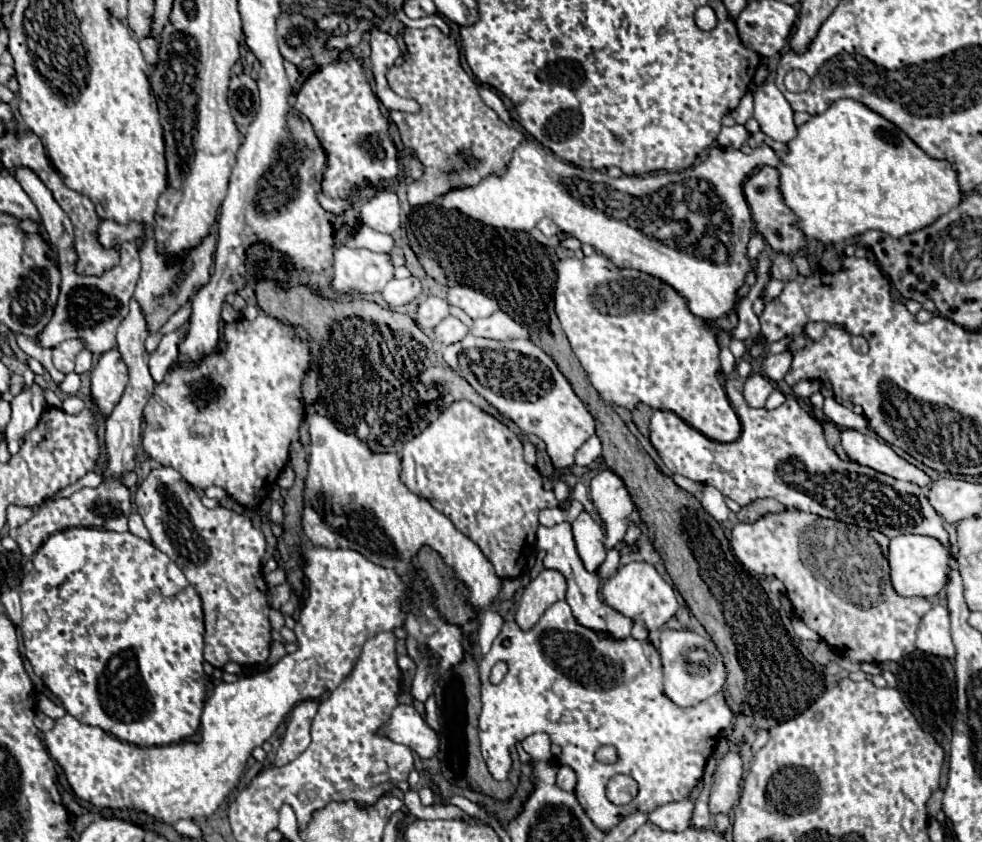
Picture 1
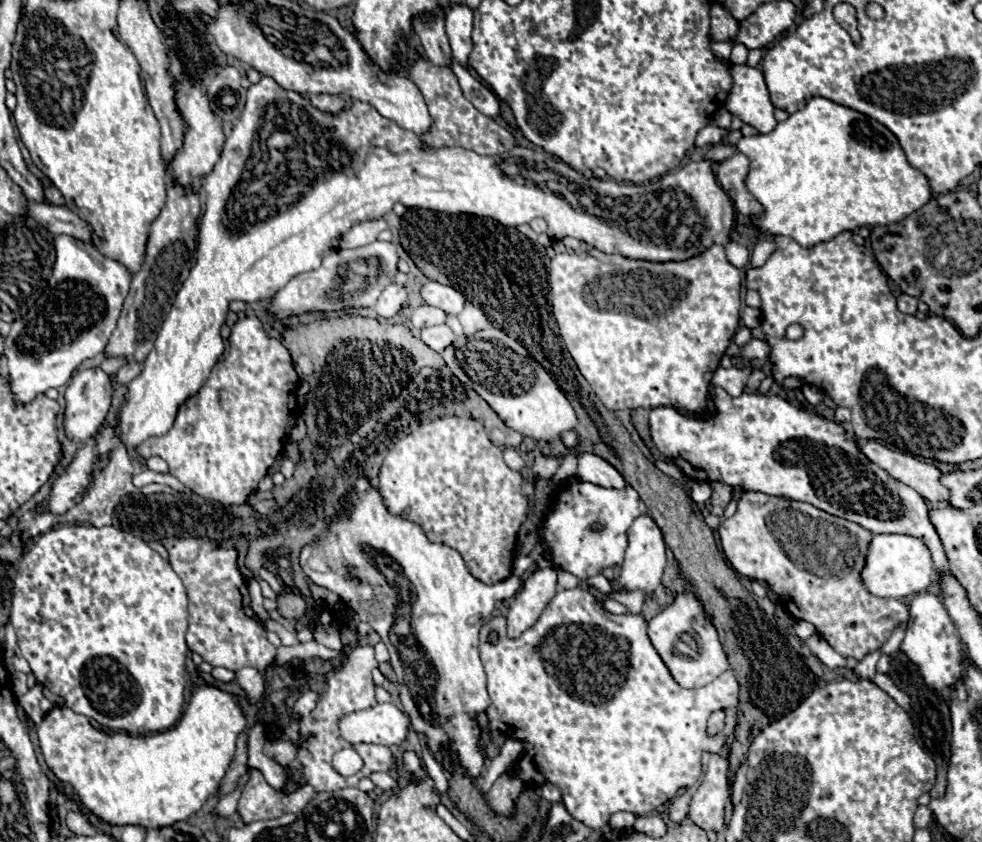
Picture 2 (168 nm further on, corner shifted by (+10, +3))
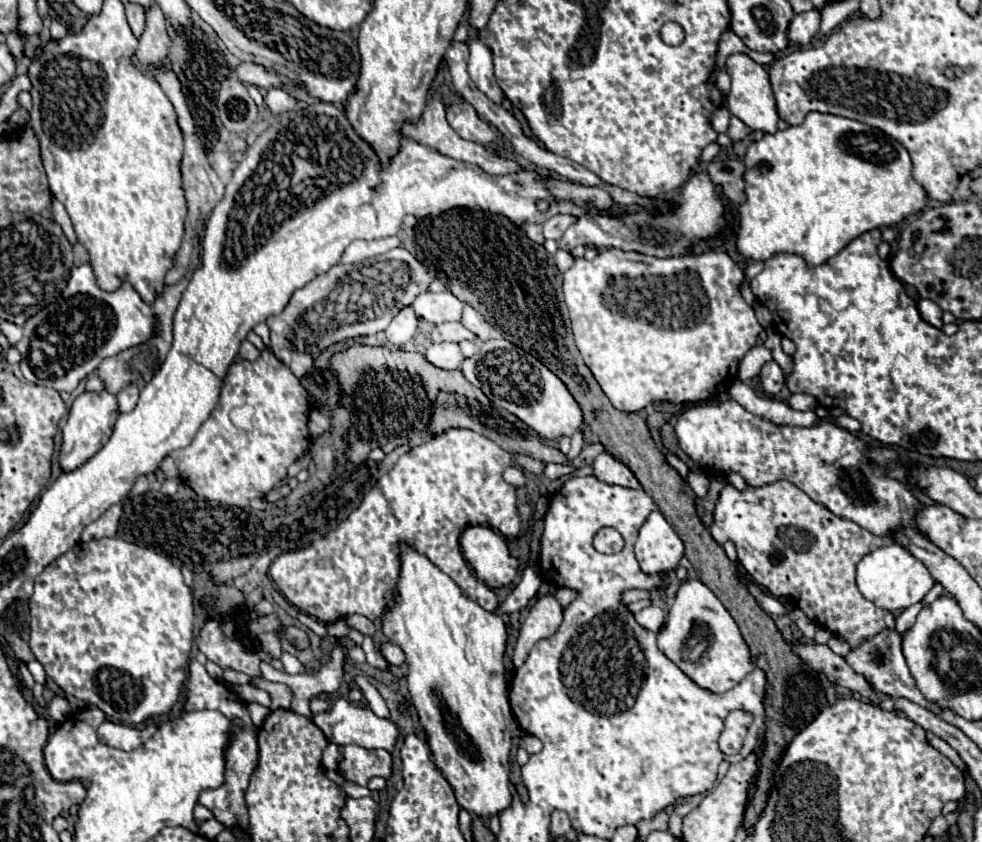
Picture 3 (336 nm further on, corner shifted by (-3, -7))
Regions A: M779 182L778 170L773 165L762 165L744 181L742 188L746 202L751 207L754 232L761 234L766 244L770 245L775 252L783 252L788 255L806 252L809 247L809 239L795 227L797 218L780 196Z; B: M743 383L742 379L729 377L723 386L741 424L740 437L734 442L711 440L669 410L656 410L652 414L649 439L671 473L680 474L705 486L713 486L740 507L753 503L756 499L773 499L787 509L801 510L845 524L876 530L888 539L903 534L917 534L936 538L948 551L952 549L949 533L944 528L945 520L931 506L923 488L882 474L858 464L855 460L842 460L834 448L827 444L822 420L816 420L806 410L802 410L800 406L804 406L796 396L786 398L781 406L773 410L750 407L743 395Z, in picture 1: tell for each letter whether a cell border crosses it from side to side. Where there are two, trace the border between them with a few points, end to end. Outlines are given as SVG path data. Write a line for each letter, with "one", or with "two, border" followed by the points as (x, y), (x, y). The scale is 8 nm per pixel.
A: one
B: one

